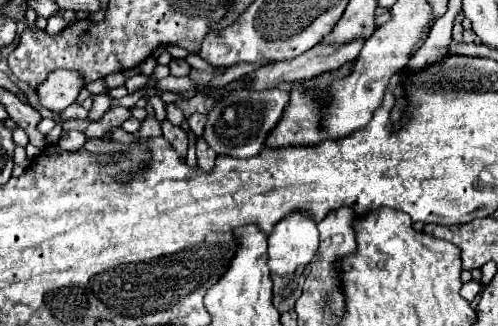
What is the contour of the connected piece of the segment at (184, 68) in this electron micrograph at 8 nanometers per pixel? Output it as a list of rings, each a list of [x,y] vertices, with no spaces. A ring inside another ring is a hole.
[[[172,58],[172,62],[168,64],[168,68],[170,68],[172,76],[188,76],[190,74],[190,64],[186,60]]]

